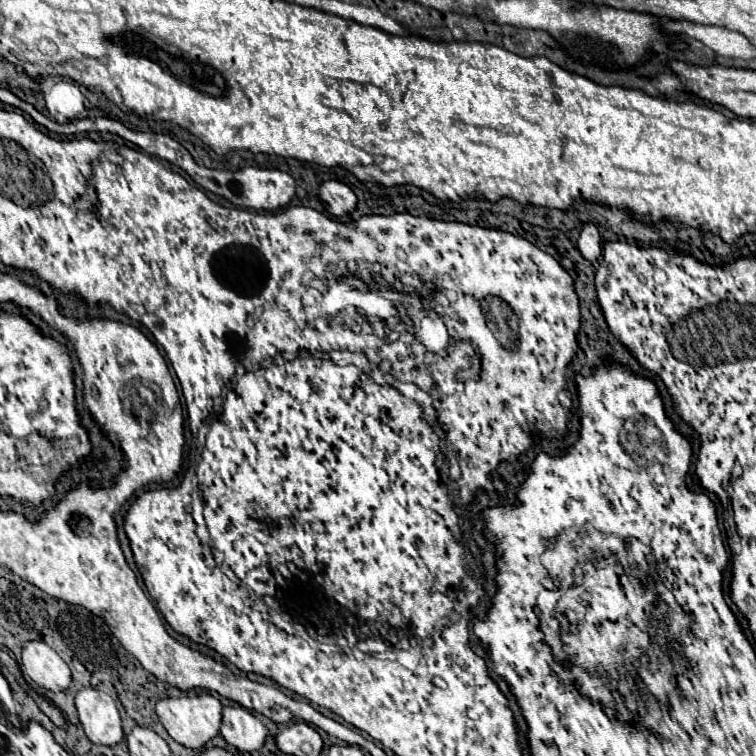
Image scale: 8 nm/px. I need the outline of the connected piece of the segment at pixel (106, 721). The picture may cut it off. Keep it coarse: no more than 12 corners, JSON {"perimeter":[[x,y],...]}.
{"perimeter":[[93,687],[75,695],[89,741],[117,745],[123,739],[119,711]]}

